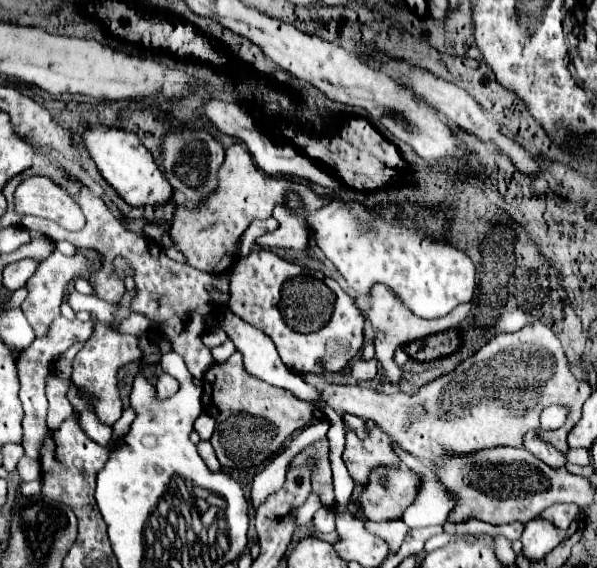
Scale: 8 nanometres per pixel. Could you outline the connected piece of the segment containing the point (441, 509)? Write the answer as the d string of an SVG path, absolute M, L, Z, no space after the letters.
M398 443L394 445L398 457L402 463L410 469L422 475L424 485L420 487L420 495L416 501L404 511L402 521L412 529L412 527L428 527L428 525L442 525L448 517L448 511L452 511L452 505L456 499L450 493L444 493L442 483L436 481L432 467L414 455L410 455L406 449L402 449Z

